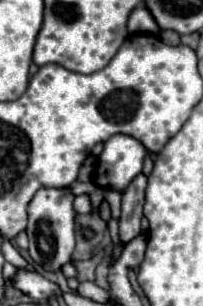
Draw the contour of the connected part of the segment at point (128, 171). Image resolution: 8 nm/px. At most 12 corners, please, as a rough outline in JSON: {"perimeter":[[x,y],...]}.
{"perimeter":[[114,134],[92,182],[124,192],[142,172],[146,148]]}

